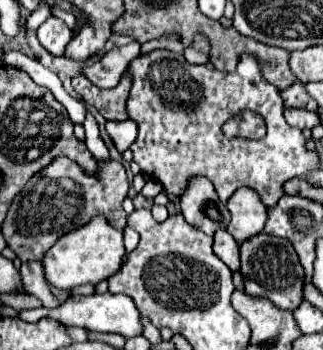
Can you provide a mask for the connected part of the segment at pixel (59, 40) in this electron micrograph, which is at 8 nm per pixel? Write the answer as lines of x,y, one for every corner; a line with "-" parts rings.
49,16
47,22
43,22
37,30
37,36
39,36
39,42
41,46
53,54
53,56
63,56
65,54
65,46
69,44
69,38
71,38
71,32
69,28
65,26
63,20
55,18
55,16

